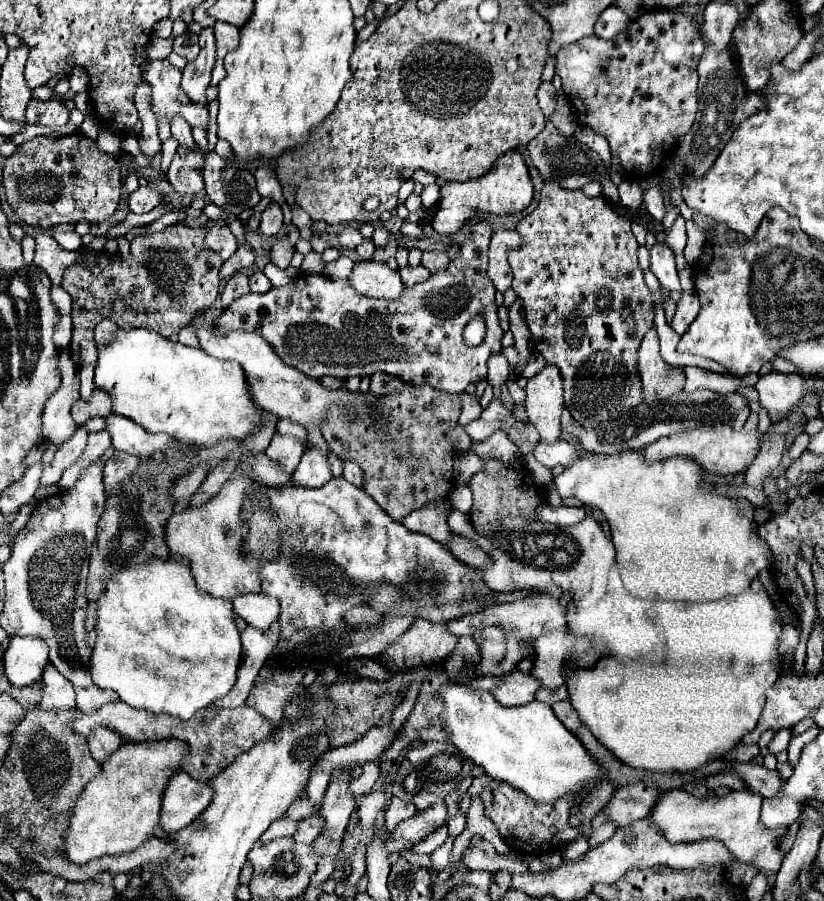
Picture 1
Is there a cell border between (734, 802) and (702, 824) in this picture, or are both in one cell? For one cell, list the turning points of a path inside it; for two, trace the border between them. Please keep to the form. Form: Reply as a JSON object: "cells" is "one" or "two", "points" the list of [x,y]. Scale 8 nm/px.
{"cells":"one","points":[[716,816]]}

